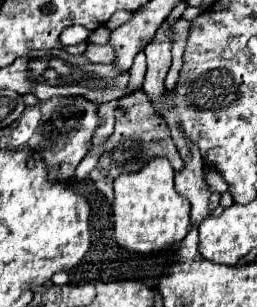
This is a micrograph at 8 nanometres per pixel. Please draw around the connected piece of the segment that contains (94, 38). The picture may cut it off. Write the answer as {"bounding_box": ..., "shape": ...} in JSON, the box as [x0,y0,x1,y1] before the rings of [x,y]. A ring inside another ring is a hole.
{"bounding_box":[88,26,111,45],"shape":[[[102,26],[95,31],[91,32],[91,34],[88,37],[88,42],[90,44],[100,44],[105,45],[108,43],[108,38],[110,36],[111,30],[109,30],[107,27]]]}

